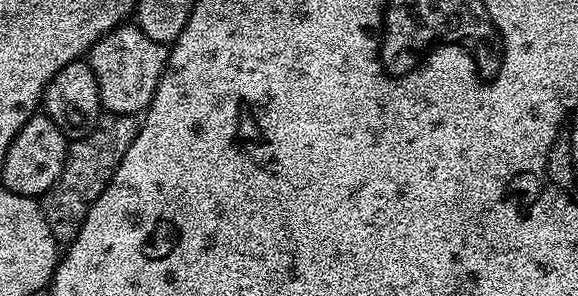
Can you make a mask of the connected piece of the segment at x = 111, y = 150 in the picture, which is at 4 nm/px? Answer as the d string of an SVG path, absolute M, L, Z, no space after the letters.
M105 115L98 127L87 136L73 139L68 145L66 162L58 182L42 197L44 217L50 226L50 234L61 245L71 244L73 238L82 230L82 222L86 222L86 214L90 206L106 190L114 170L122 162L130 142L134 142L138 120L136 116Z

